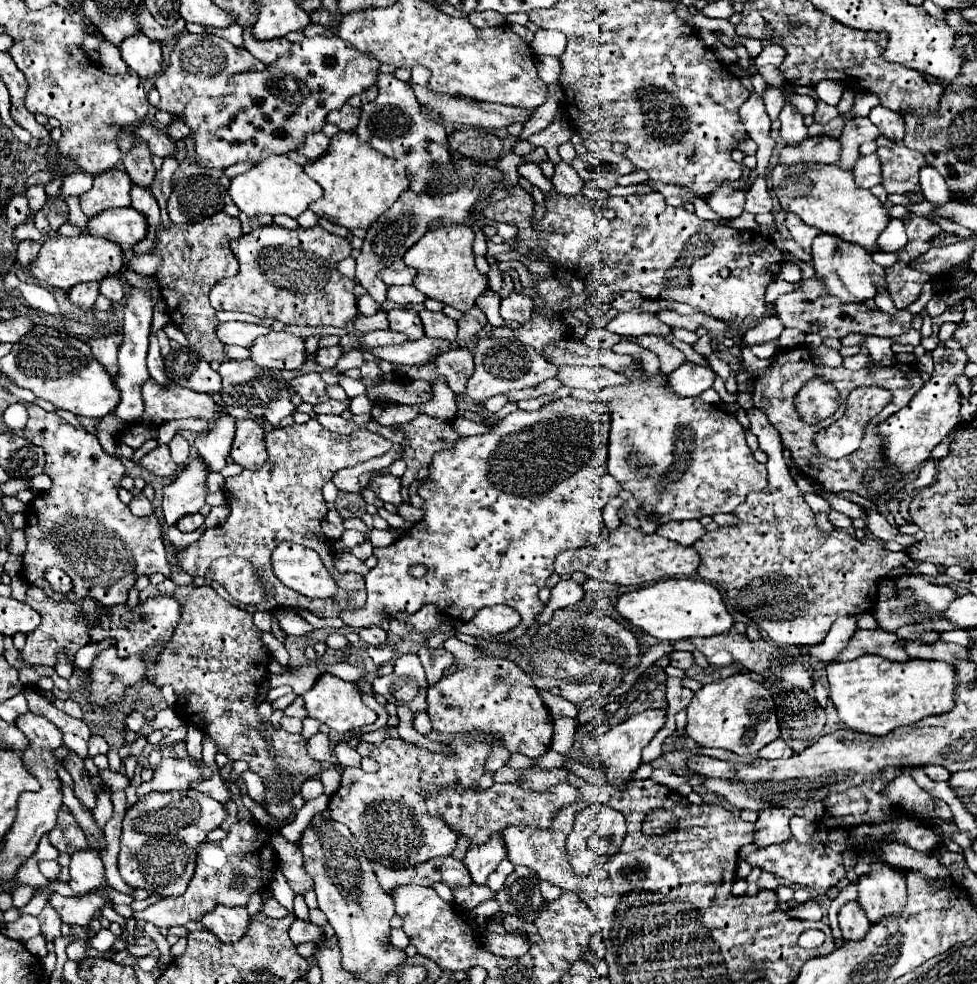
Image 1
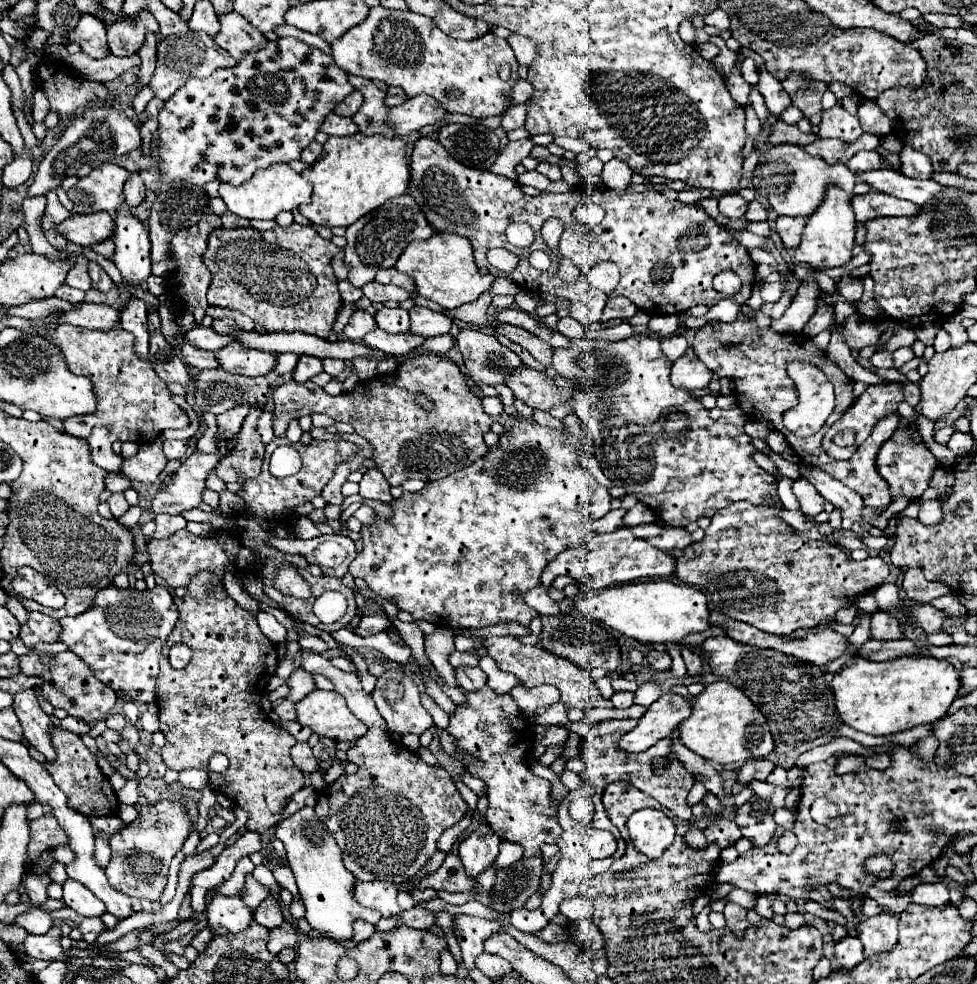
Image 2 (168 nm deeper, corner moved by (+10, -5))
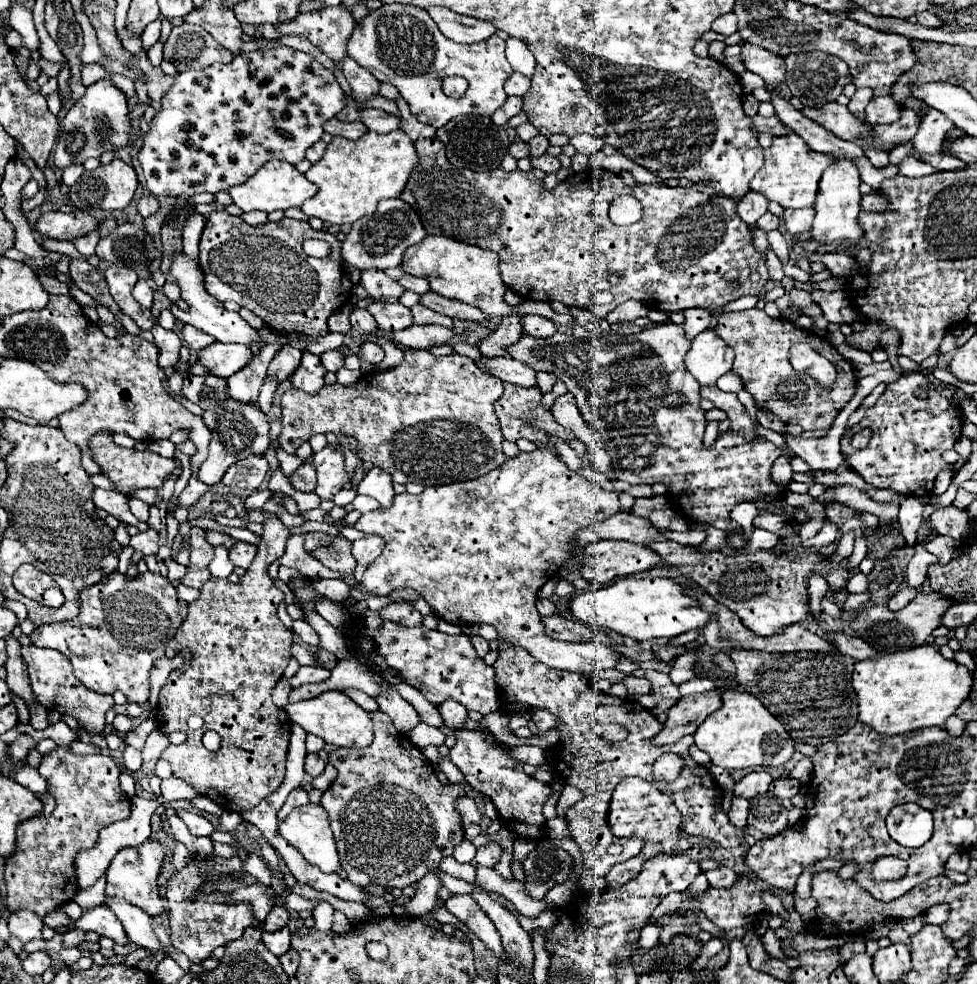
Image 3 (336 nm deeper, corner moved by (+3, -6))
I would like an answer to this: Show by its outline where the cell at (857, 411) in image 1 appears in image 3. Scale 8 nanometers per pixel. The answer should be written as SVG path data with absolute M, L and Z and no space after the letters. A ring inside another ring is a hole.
M908 371L898 381L886 385L886 391L868 409L864 419L842 435L842 455L848 459L850 467L872 487L892 489L896 493L912 497L928 497L932 495L936 475L952 467L942 459L942 453L954 447L954 443L960 439L960 431L960 407L952 401L946 401L936 389L932 389L922 371ZM918 389L928 389L928 397L918 399ZM864 427L872 429L872 439L868 447L850 447L850 437ZM904 449L908 463L902 463Z

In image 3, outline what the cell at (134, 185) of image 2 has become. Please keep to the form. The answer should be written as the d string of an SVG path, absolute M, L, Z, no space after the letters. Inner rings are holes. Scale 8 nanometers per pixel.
M144 195L144 197L138 201L136 209L138 209L138 213L140 213L142 217L150 217L152 213L158 211L158 199L156 199L154 195Z

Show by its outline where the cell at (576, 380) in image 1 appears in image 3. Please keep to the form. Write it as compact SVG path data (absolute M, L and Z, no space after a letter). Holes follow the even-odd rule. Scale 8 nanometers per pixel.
M512 357L482 359L482 363L486 363L488 371L504 383L512 383L512 385L520 385L528 389L536 387L536 371L520 361L514 361Z

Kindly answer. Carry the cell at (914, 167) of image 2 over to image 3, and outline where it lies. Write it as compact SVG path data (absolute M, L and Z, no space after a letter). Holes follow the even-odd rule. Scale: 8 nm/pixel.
M928 109L928 113L924 115L918 133L914 135L912 143L914 143L914 151L918 155L934 155L940 153L942 149L942 141L946 137L946 131L950 131L954 127L954 123L950 123L950 119L934 109Z

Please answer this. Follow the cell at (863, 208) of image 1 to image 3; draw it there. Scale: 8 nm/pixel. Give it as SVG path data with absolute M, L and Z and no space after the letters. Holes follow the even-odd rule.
M788 133L784 137L774 137L770 149L764 151L764 167L750 181L750 189L766 195L770 201L780 203L784 209L804 209L812 207L818 193L818 181L826 167L830 167L834 159L824 153L814 153L808 145L796 135Z

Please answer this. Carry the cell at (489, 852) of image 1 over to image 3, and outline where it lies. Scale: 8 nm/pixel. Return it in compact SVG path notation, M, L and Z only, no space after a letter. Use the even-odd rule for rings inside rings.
M478 847L478 853L476 853L472 865L476 865L476 867L494 867L496 863L498 863L498 855L490 853L488 847Z

